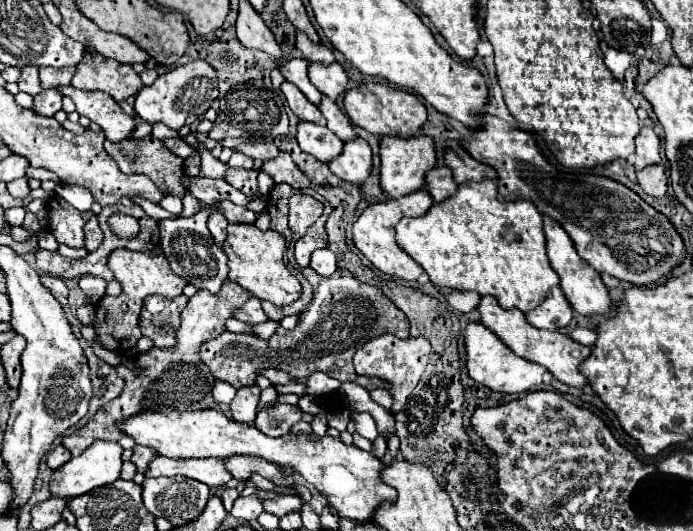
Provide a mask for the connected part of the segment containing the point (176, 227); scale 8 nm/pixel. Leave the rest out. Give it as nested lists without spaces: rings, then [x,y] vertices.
[[[198,212],[188,218],[176,218],[176,220],[160,220],[160,244],[164,250],[166,260],[170,262],[170,268],[182,276],[188,284],[194,284],[196,288],[204,288],[212,294],[218,294],[222,284],[226,282],[228,266],[226,266],[226,254],[222,248],[214,242],[208,230],[208,214]]]

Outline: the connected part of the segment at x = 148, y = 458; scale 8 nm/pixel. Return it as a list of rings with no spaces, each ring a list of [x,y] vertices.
[[[136,446],[136,448],[134,448],[132,462],[136,464],[138,472],[142,472],[142,474],[144,474],[144,472],[148,470],[150,462],[152,462],[156,456],[158,456],[158,452],[156,452],[154,448],[148,448],[148,446]]]

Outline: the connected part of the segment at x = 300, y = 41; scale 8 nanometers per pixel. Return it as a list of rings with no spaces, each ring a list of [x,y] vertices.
[[[296,32],[296,48],[302,52],[302,56],[306,58],[306,60],[310,60],[310,62],[318,62],[318,64],[334,64],[336,60],[334,60],[334,54],[326,48],[326,46],[322,46],[322,44],[312,44],[310,40],[308,40],[308,36],[304,34],[304,32]]]

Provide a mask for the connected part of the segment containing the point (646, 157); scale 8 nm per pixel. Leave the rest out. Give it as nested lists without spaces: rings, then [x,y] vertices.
[[[644,128],[636,136],[636,162],[634,162],[634,168],[642,170],[642,168],[646,168],[650,164],[658,164],[658,162],[660,162],[660,138],[654,130]]]

